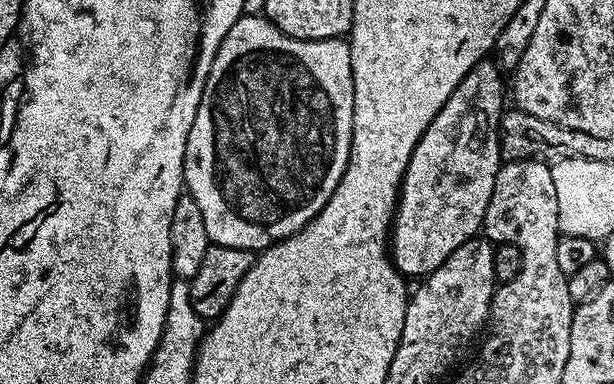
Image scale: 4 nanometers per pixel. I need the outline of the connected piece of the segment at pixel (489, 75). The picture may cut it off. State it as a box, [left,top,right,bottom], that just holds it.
[389,60,505,279]

